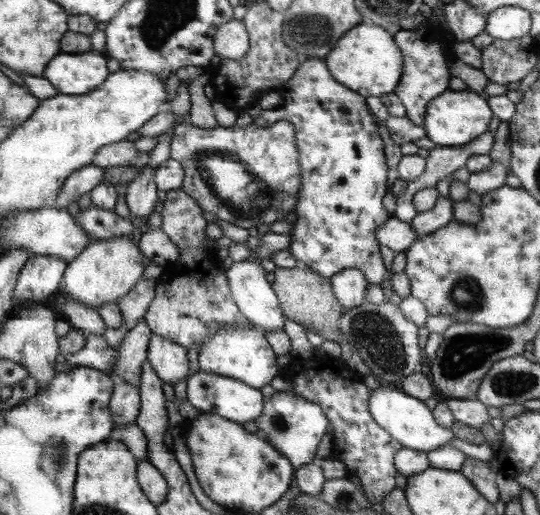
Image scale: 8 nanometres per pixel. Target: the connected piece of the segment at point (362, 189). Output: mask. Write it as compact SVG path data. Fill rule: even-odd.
M309 57L301 59L299 68L280 89L282 105L278 109L261 110L252 122L255 126L271 126L277 120L292 123L296 128L296 144L300 152L302 184L300 198L294 210L289 252L293 258L309 270L323 278L335 276L340 270L357 268L363 272L368 283L380 285L385 274L385 266L379 253L380 244L376 240L376 228L388 220L389 214L383 210L381 200L387 192L385 174L387 162L383 154L383 140L377 134L377 124L373 122L365 97L347 90L344 84L331 78L324 59Z

